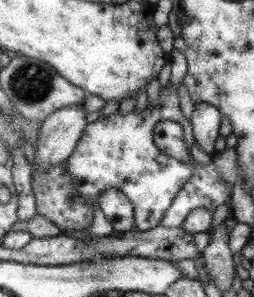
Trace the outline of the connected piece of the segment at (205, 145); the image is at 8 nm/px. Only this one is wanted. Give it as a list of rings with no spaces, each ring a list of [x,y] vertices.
[[[205,102],[194,103],[191,112],[194,143],[209,156],[215,153],[213,143],[218,138],[220,115],[220,110]]]

